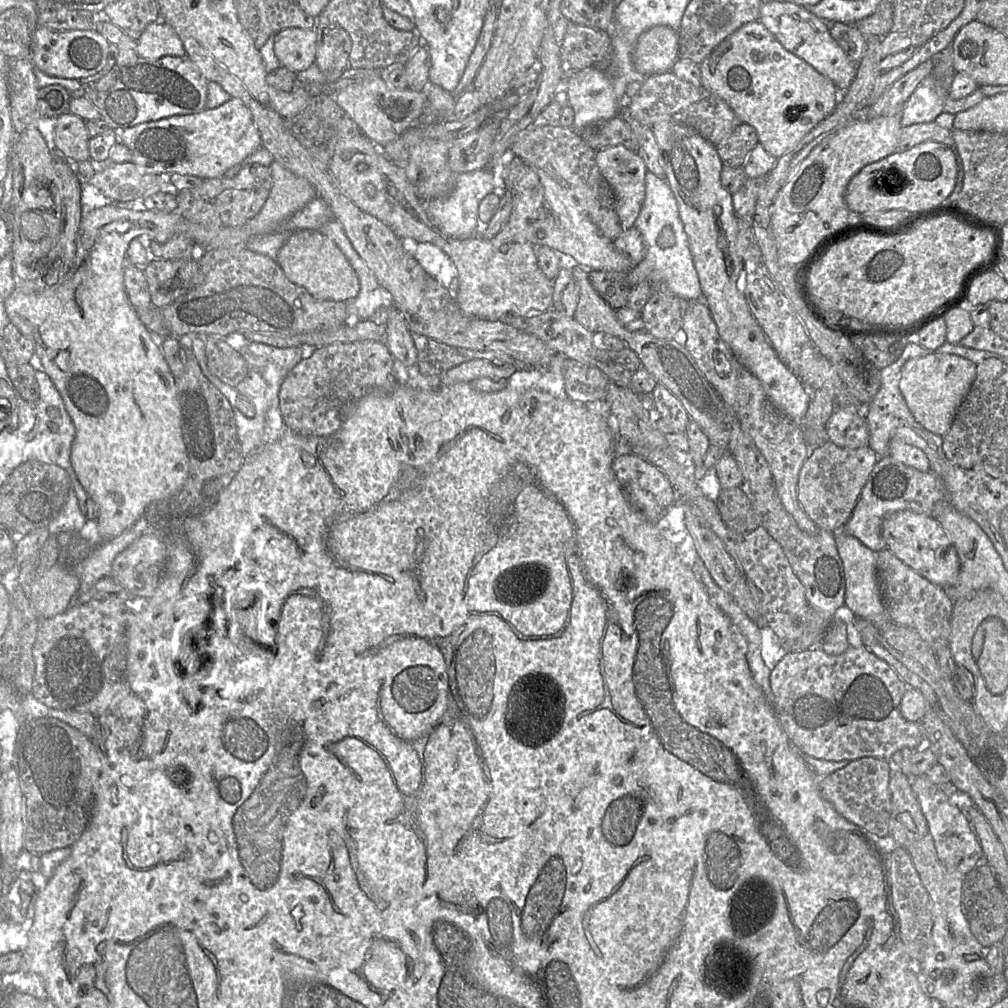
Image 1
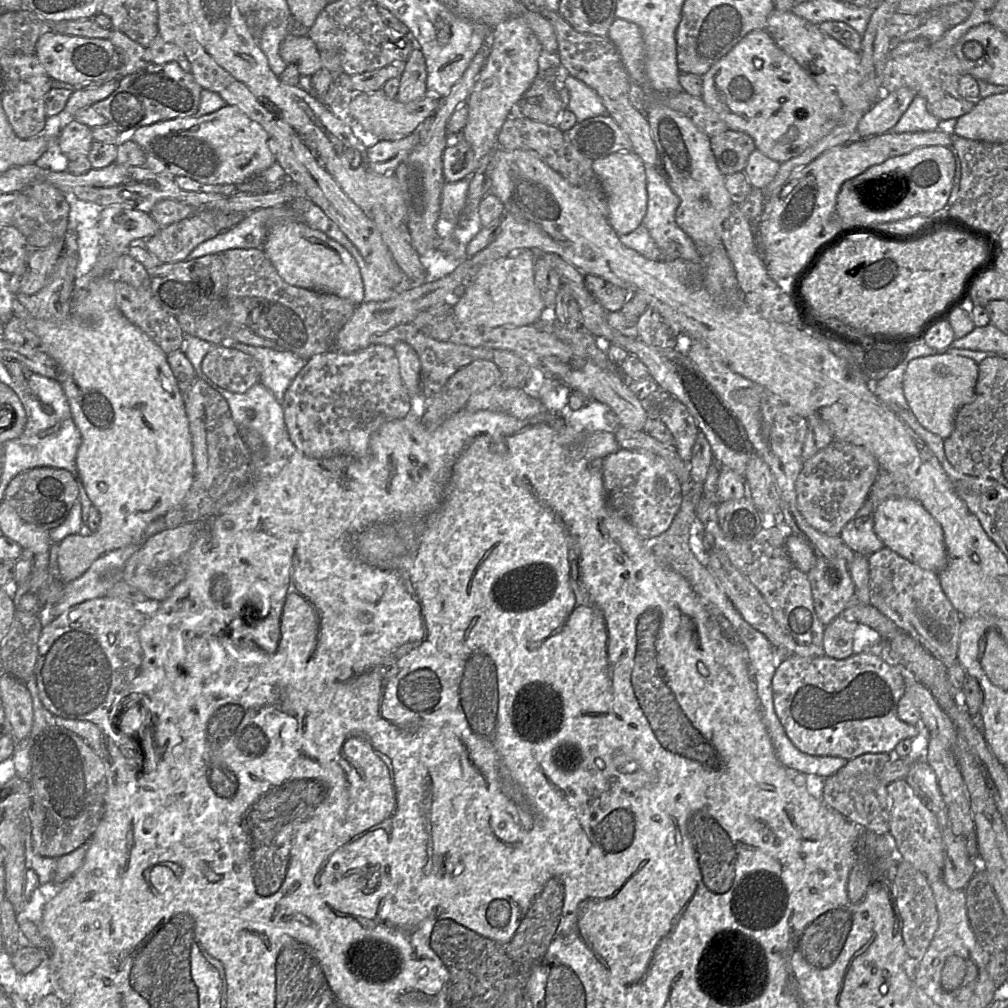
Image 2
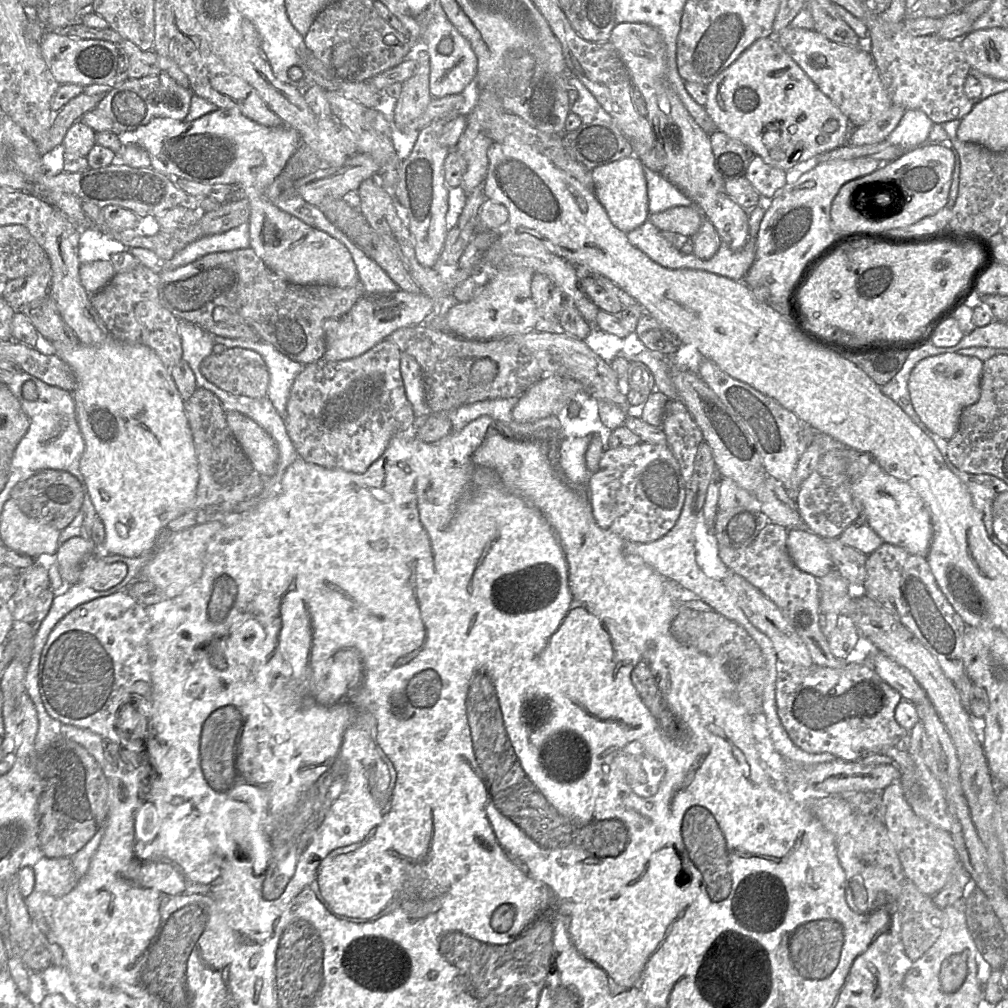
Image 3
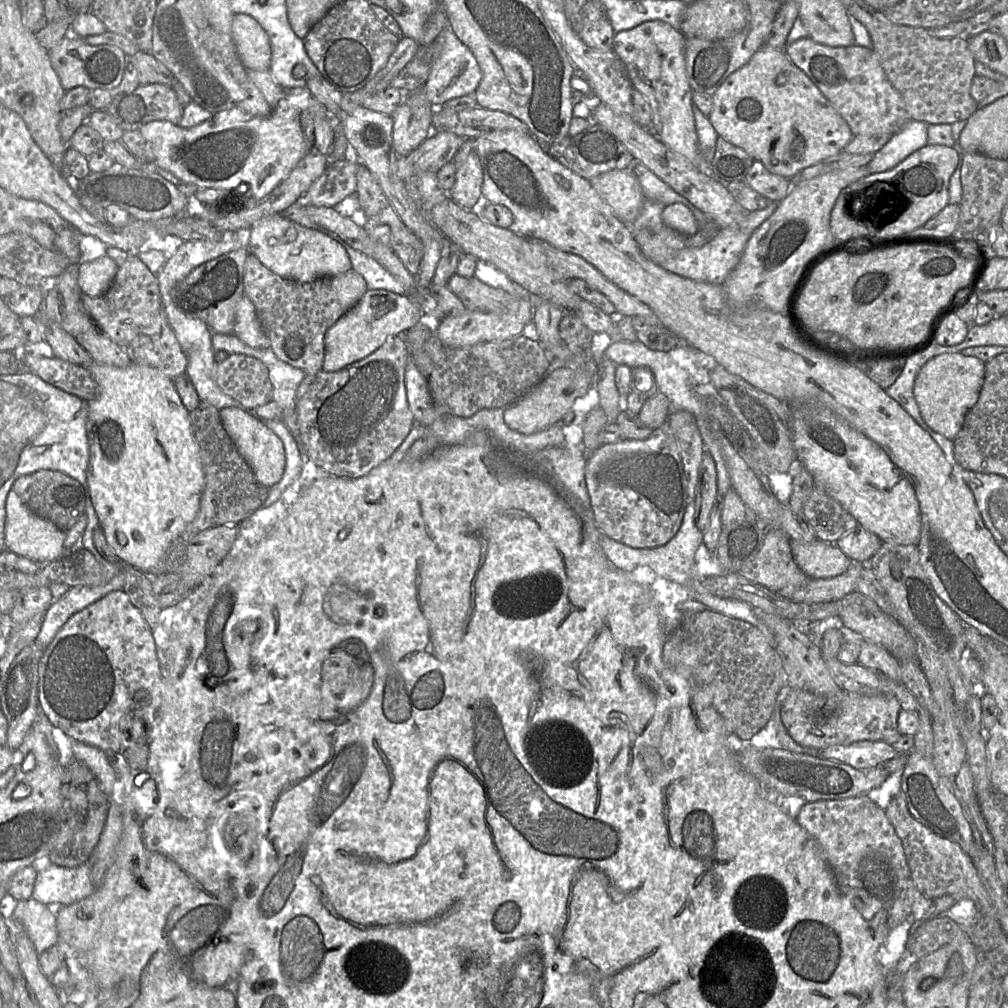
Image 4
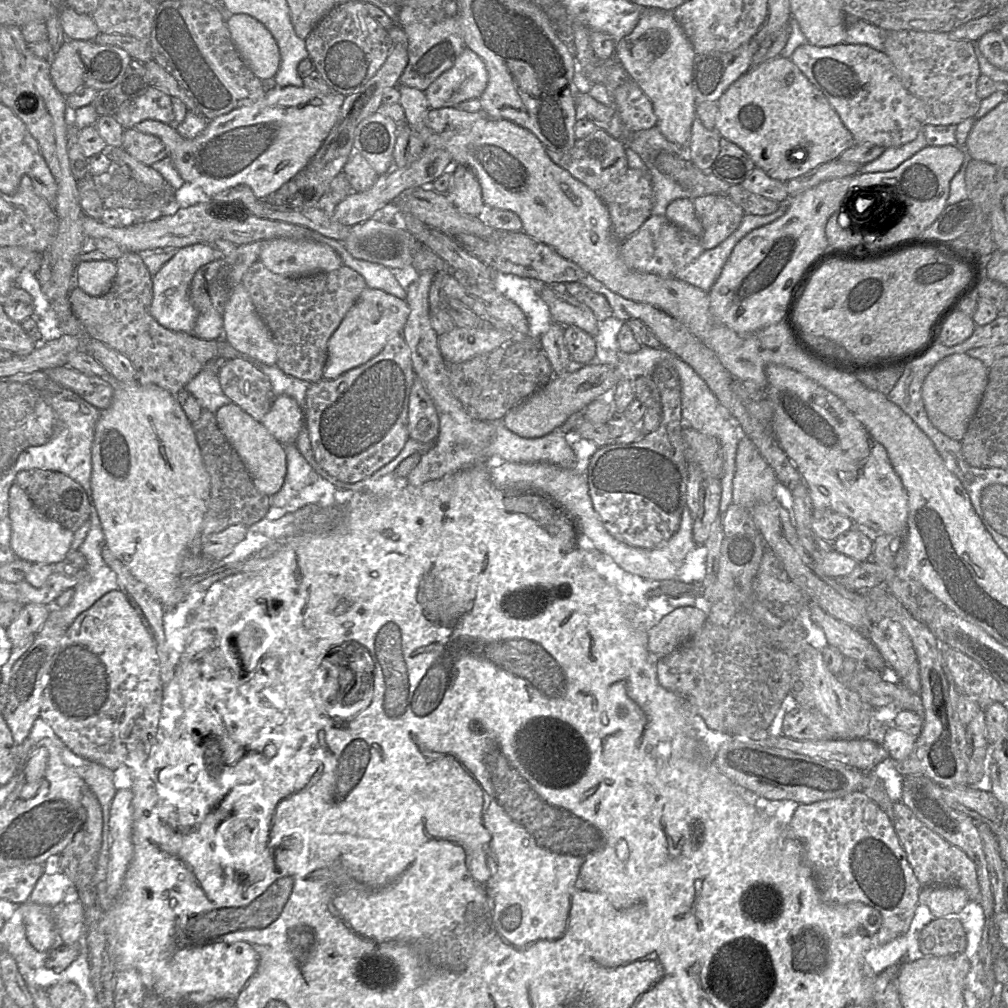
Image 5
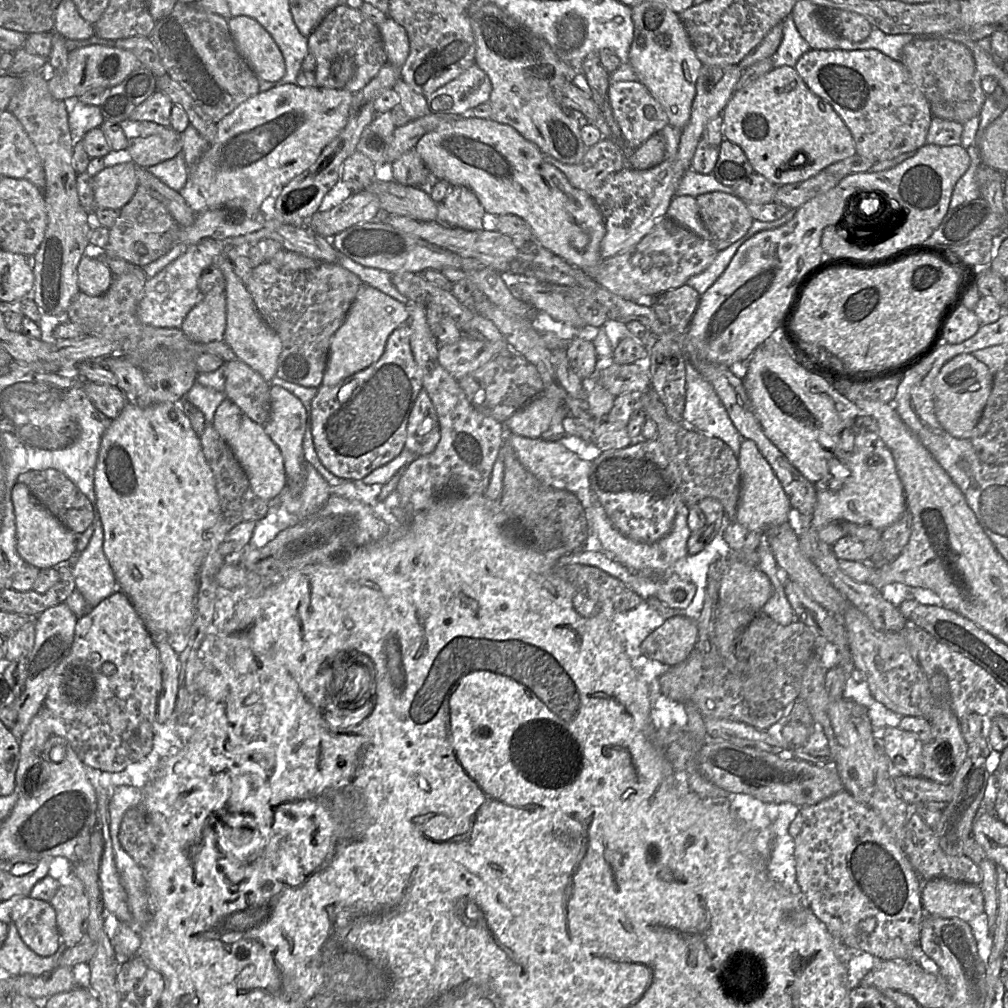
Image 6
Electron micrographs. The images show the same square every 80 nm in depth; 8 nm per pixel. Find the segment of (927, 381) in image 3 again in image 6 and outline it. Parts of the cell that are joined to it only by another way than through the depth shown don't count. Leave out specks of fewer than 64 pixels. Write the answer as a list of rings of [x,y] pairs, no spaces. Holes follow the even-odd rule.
[[[961,354],[948,361],[933,383],[934,411],[942,428],[957,439],[970,440],[990,397],[993,374],[972,354]]]

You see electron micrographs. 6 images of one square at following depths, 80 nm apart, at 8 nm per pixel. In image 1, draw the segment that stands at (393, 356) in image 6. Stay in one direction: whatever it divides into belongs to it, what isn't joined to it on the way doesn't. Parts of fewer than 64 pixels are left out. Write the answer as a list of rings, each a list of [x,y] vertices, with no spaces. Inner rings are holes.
[[[358,341],[319,346],[307,359],[298,363],[284,379],[279,392],[279,406],[286,428],[302,435],[328,436],[341,426],[349,410],[371,390],[391,391],[398,381],[395,359],[385,342]]]

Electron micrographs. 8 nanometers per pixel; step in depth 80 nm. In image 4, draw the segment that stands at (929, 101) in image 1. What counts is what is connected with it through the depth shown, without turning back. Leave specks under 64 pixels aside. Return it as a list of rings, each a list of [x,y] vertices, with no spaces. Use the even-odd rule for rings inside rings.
[[[917,120],[907,122],[874,154],[867,165],[870,174],[891,170],[912,153],[928,145],[928,125],[930,124]]]

